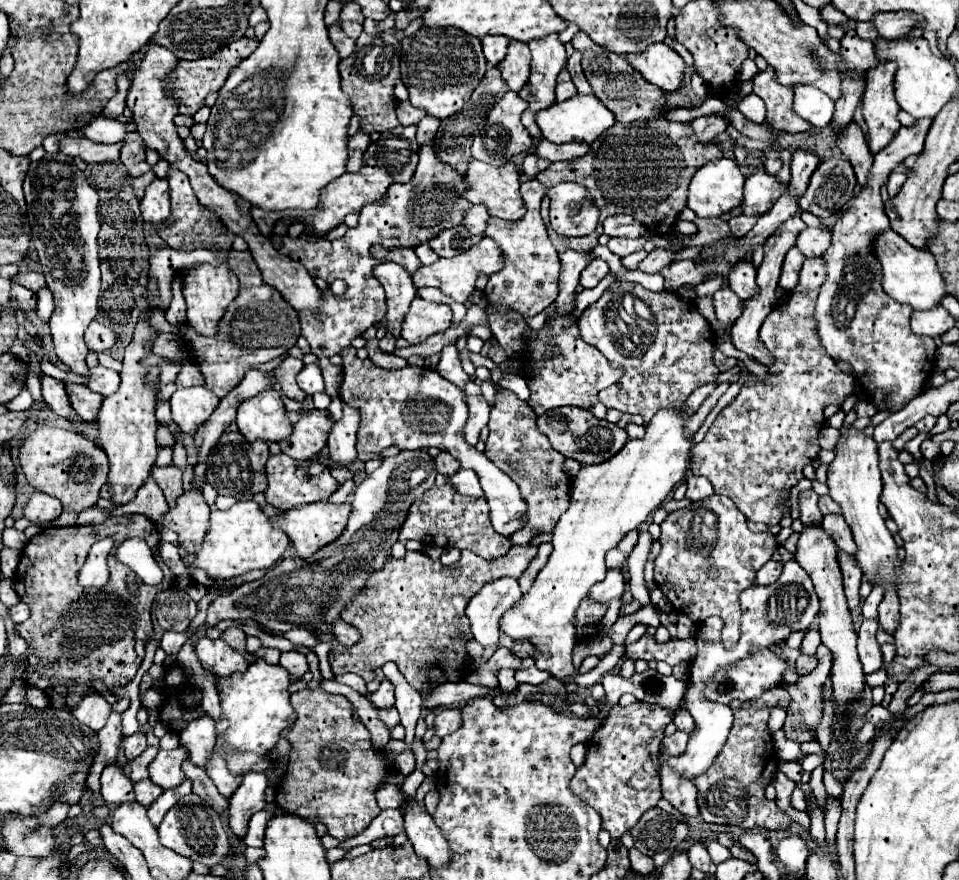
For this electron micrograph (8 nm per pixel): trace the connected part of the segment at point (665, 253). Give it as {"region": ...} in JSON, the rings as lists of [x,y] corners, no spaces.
{"region":[[[655,248],[653,252],[647,254],[647,258],[643,262],[639,262],[637,270],[641,272],[659,272],[661,268],[665,268],[669,262],[673,260],[673,250],[663,250],[663,248]]]}

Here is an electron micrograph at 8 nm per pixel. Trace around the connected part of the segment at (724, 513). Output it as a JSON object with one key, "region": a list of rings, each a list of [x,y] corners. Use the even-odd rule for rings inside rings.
{"region":[[[713,494],[701,502],[669,514],[661,524],[661,554],[655,560],[655,582],[677,612],[687,614],[695,624],[717,614],[725,626],[721,642],[735,648],[741,636],[739,594],[755,582],[757,570],[771,560],[777,550],[777,536],[771,532],[751,532],[745,516],[733,500]]]}

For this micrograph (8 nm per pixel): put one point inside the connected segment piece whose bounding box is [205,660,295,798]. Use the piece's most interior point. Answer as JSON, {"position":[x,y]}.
{"position":[255,703]}

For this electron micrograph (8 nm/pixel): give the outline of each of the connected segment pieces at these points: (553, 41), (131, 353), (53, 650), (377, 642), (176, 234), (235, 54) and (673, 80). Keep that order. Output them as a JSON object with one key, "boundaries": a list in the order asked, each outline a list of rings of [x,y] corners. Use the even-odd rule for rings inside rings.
{"boundaries":[[[[557,34],[545,36],[545,40],[529,42],[529,50],[531,50],[531,76],[525,88],[521,88],[519,92],[529,102],[529,108],[523,112],[521,122],[533,136],[533,140],[541,140],[543,136],[535,122],[535,114],[555,104],[555,80],[557,74],[565,68],[567,52]]],[[[145,314],[133,332],[131,344],[125,348],[125,358],[123,358],[123,370],[121,370],[121,386],[115,394],[107,396],[99,408],[97,414],[97,446],[101,446],[109,458],[109,492],[111,492],[111,502],[115,506],[127,504],[135,498],[137,490],[145,484],[149,478],[159,446],[155,438],[157,430],[157,420],[155,420],[155,400],[157,394],[145,386],[143,378],[147,368],[139,364],[139,360],[147,354],[145,342],[153,334],[153,330],[147,324],[149,314]]],[[[125,514],[105,520],[103,526],[105,534],[111,536],[117,546],[127,538],[145,540],[155,556],[155,562],[163,568],[165,580],[159,586],[147,586],[137,580],[135,572],[119,562],[115,562],[115,566],[111,562],[111,580],[105,584],[105,588],[91,592],[81,588],[77,584],[79,552],[87,550],[95,542],[95,536],[99,536],[99,524],[45,528],[27,542],[21,554],[19,572],[13,576],[21,602],[29,604],[31,608],[31,618],[15,626],[17,634],[29,644],[23,678],[29,684],[45,690],[51,706],[61,710],[73,710],[81,696],[91,690],[93,678],[101,678],[109,690],[115,686],[125,686],[133,680],[137,668],[141,666],[141,656],[145,656],[147,640],[153,636],[151,604],[155,594],[169,588],[173,582],[173,574],[157,552],[159,528],[147,516]],[[129,584],[137,586],[137,594],[129,592]]],[[[513,546],[505,556],[497,560],[483,560],[471,550],[461,552],[461,562],[443,566],[439,560],[431,560],[423,552],[407,552],[405,558],[389,558],[385,568],[369,580],[369,588],[349,602],[349,608],[341,618],[363,634],[361,644],[353,648],[337,646],[329,652],[333,674],[359,674],[365,680],[373,678],[373,670],[385,662],[395,662],[405,680],[425,690],[443,682],[458,682],[469,670],[465,642],[471,638],[469,620],[465,616],[467,602],[489,582],[513,576],[519,578],[525,572],[525,564],[533,558],[537,546]],[[467,564],[467,570],[461,568]]],[[[169,166],[169,172],[165,176],[167,184],[169,184],[169,190],[171,190],[171,212],[173,212],[173,224],[165,230],[165,232],[159,232],[159,236],[175,250],[185,250],[185,252],[191,252],[191,250],[197,250],[197,248],[207,248],[207,250],[229,250],[233,240],[235,240],[235,234],[229,232],[225,228],[225,224],[217,218],[217,214],[209,208],[205,208],[203,204],[199,204],[191,184],[189,184],[189,178],[171,168]]],[[[241,38],[241,40],[235,40],[233,44],[225,46],[221,52],[215,52],[213,56],[209,58],[199,58],[199,60],[181,60],[175,68],[175,74],[171,78],[167,78],[167,84],[165,84],[165,90],[169,90],[177,100],[179,100],[179,114],[185,114],[185,116],[193,116],[203,104],[205,104],[205,98],[209,92],[217,92],[229,72],[241,64],[241,60],[245,60],[255,48],[257,48],[257,40],[247,40],[247,38]]],[[[657,42],[657,44],[649,44],[645,50],[641,52],[633,52],[633,54],[625,54],[627,62],[637,68],[637,72],[641,72],[645,76],[645,80],[649,80],[651,84],[657,84],[659,88],[673,92],[679,88],[681,82],[681,74],[685,70],[685,62],[683,58],[669,48],[665,42]]]]}

